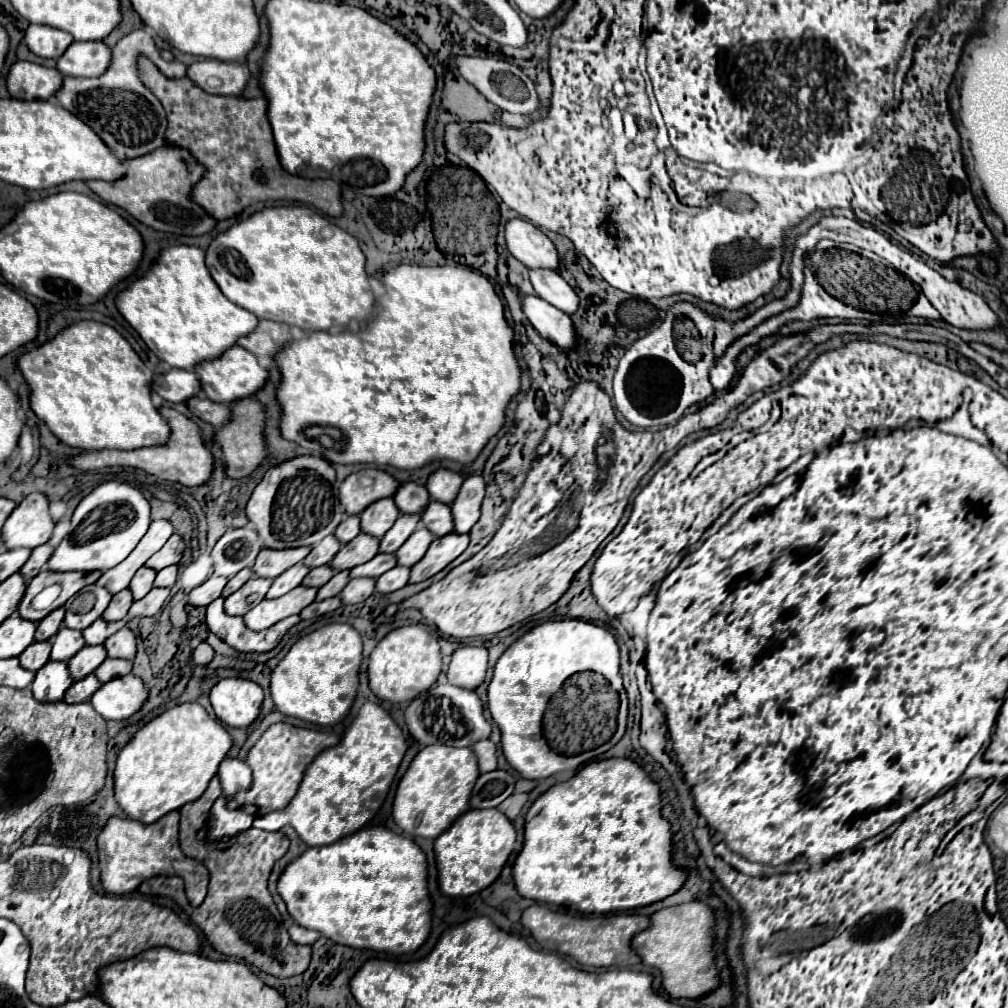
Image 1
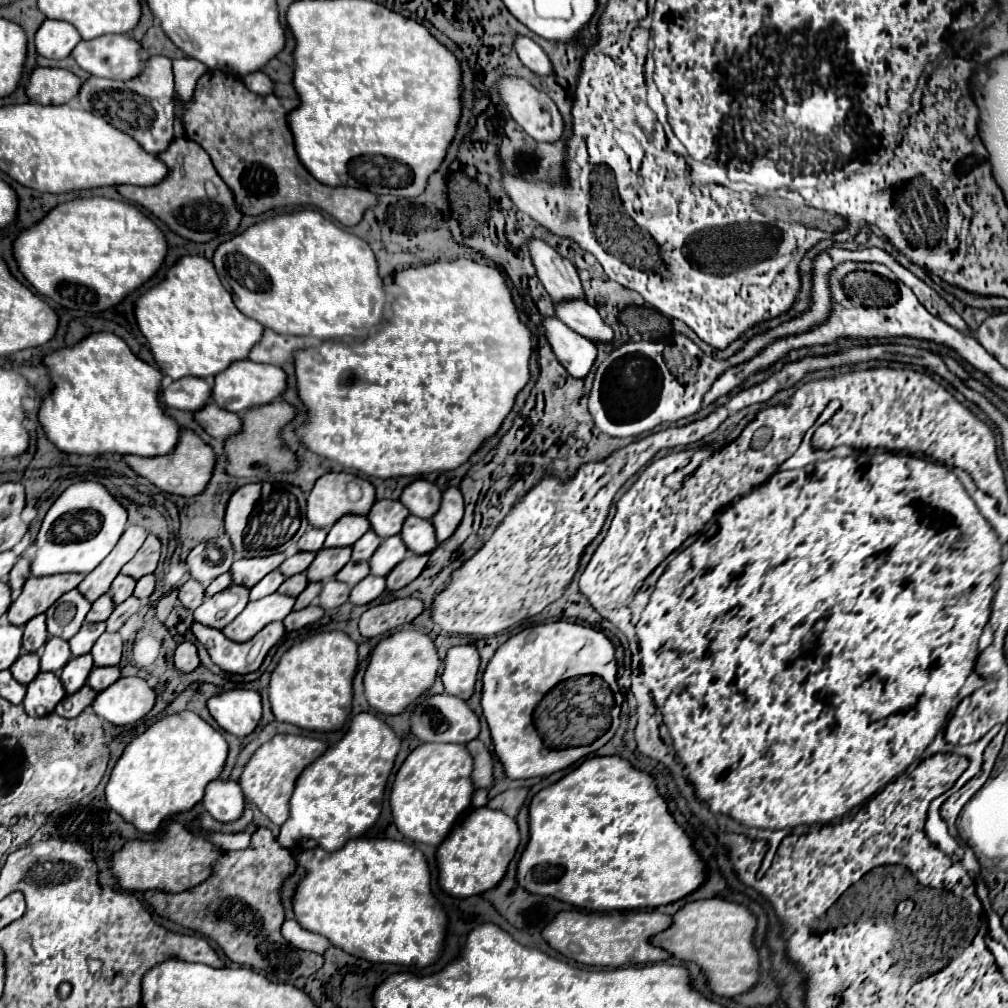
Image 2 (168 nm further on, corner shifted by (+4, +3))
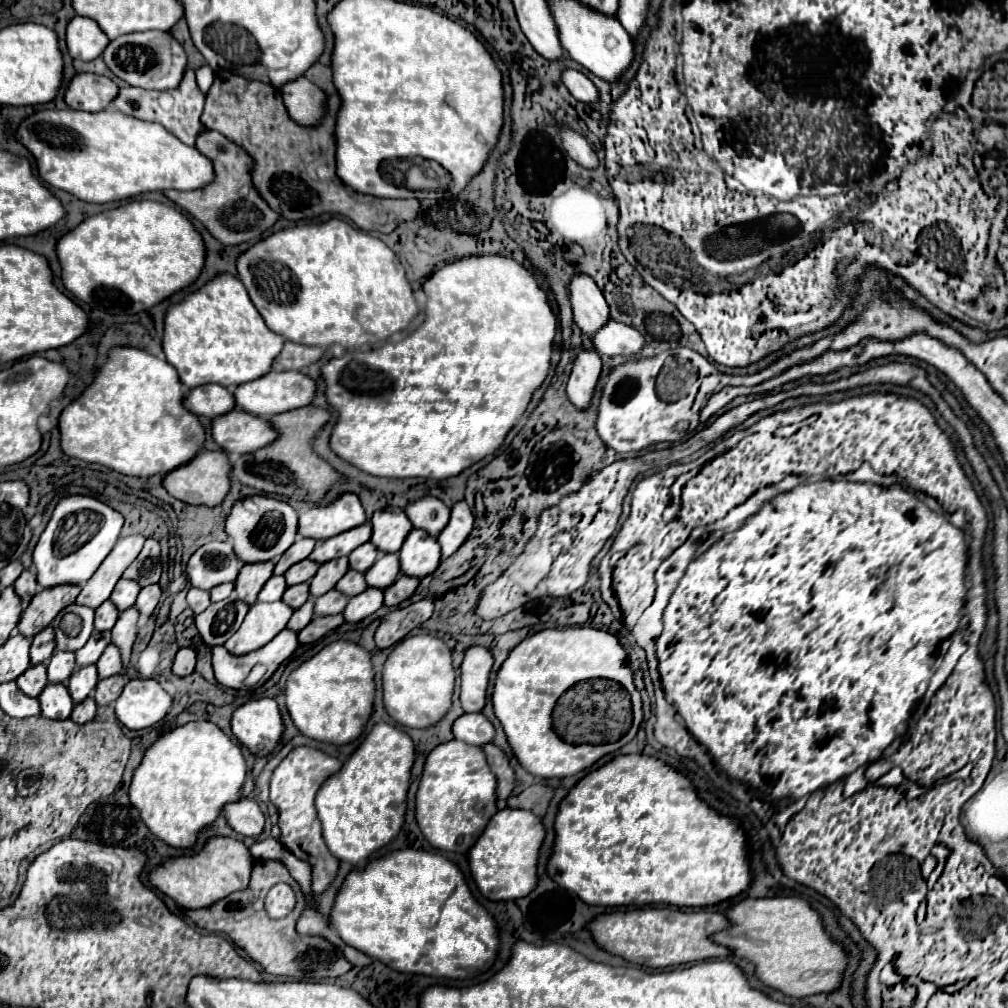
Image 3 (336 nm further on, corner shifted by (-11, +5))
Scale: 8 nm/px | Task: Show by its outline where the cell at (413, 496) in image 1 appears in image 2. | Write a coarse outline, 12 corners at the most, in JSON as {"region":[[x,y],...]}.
{"region":[[382,499],[366,517],[380,539],[400,533],[408,511],[400,501]]}

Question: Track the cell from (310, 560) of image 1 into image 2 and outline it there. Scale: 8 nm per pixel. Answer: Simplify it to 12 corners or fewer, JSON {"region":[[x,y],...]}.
{"region":[[296,553],[278,569],[284,577],[304,573],[316,553]]}

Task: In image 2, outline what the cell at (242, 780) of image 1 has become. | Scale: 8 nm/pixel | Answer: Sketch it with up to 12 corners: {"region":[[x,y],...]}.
{"region":[[216,779],[202,799],[220,823],[240,819],[244,793],[240,783]]}

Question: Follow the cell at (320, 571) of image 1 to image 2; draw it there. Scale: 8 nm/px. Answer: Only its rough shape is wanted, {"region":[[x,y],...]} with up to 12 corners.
{"region":[[304,573],[288,577],[278,593],[298,597],[308,585]]}

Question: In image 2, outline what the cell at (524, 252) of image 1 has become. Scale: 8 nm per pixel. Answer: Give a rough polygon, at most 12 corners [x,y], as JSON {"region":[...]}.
{"region":[[540,239],[528,245],[554,303],[584,299],[578,271]]}

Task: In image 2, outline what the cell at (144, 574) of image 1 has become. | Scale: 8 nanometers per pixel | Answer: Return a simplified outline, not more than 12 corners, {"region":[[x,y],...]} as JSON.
{"region":[[118,575],[108,593],[114,603],[132,595],[134,581],[128,575]]}

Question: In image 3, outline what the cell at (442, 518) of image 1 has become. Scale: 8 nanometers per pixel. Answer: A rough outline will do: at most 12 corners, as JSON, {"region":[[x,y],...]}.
{"region":[[411,529],[401,551],[401,573],[425,577],[441,561],[435,535]]}

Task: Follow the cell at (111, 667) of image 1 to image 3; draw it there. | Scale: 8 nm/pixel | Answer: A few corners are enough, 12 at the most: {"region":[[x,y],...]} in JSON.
{"region":[[123,675],[101,679],[95,689],[99,707],[111,705],[125,687]]}

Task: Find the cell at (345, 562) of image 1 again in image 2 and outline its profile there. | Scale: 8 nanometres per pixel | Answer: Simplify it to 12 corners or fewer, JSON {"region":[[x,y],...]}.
{"region":[[350,547],[320,549],[306,571],[308,583],[334,577],[348,561]]}

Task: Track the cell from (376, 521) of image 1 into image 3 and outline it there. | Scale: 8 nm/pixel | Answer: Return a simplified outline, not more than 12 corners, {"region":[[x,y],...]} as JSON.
{"region":[[371,523],[321,541],[311,559],[325,561],[349,555],[371,539]]}

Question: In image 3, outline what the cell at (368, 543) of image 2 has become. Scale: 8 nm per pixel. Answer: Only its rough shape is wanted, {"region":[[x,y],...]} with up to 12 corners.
{"region":[[371,541],[359,545],[351,555],[351,569],[367,571],[379,557]]}

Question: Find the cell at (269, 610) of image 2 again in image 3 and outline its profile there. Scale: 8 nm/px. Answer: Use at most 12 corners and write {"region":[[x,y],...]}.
{"region":[[257,601],[225,645],[251,653],[285,629],[293,609]]}

